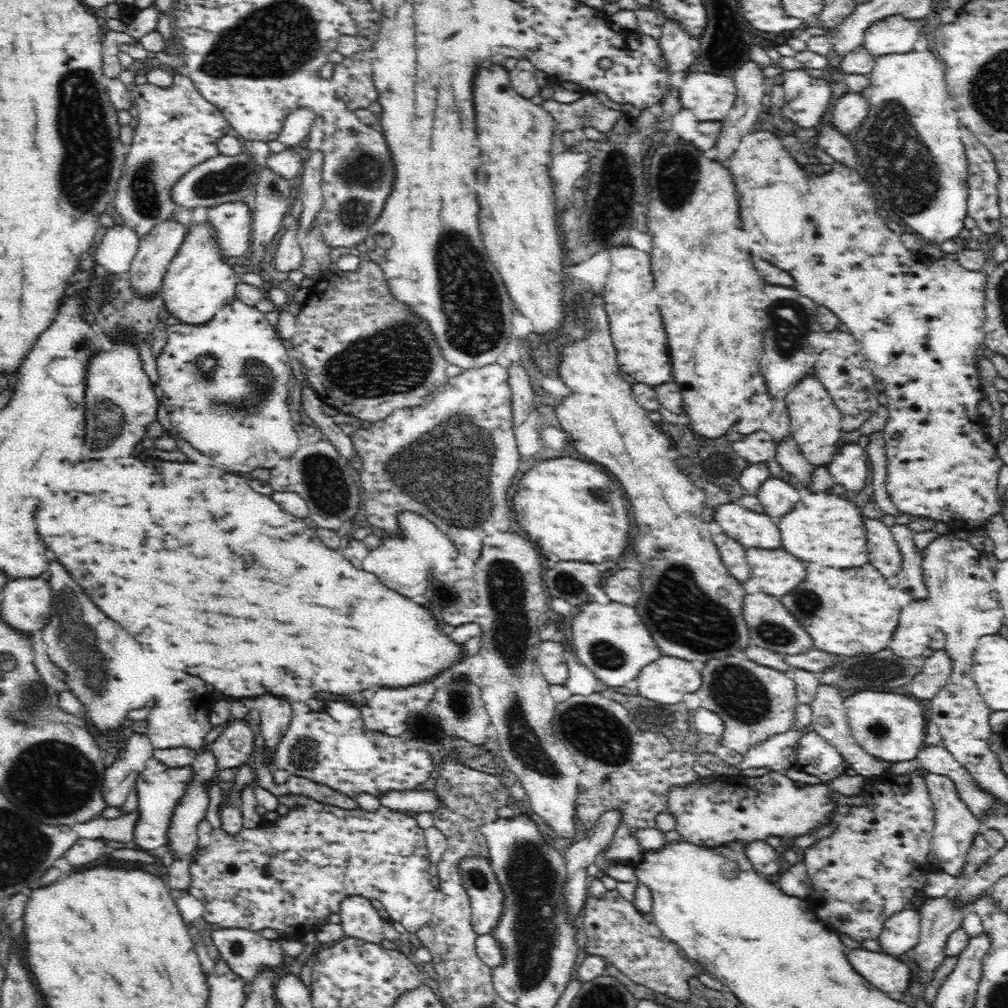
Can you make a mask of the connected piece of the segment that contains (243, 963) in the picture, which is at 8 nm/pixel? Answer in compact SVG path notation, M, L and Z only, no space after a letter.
M220 927L210 933L221 958L246 984L260 971L276 970L288 960L277 939L264 938L256 931Z

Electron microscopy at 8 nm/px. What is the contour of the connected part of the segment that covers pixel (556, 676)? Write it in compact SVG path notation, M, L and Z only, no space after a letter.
M542 641L540 644L537 662L550 685L566 684L569 675L566 665L567 653L564 642Z

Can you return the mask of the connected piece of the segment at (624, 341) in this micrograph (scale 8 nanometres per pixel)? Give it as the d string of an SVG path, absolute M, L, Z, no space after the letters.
M628 244L612 247L610 252L612 268L603 293L619 369L632 376L637 383L651 387L667 383L670 380L668 354L664 354L664 326L660 326L660 312L656 310L654 298L650 294L653 275L648 266L649 253Z

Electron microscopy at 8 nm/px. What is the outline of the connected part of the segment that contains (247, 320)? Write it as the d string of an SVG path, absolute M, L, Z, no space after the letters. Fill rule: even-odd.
M238 299L225 303L208 322L200 325L168 325L166 344L156 357L158 386L162 388L159 408L166 412L163 419L168 430L175 430L192 448L204 456L216 456L216 467L228 473L250 473L255 468L274 468L280 461L292 458L299 447L284 388L284 374L289 374L288 354L291 346L268 323L265 312L258 311ZM254 360L254 370L242 370L246 362Z

